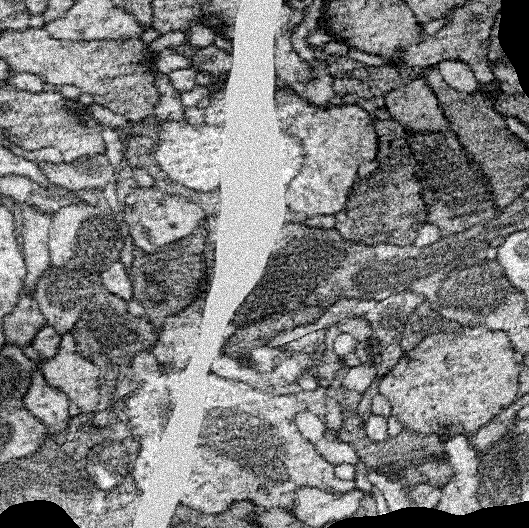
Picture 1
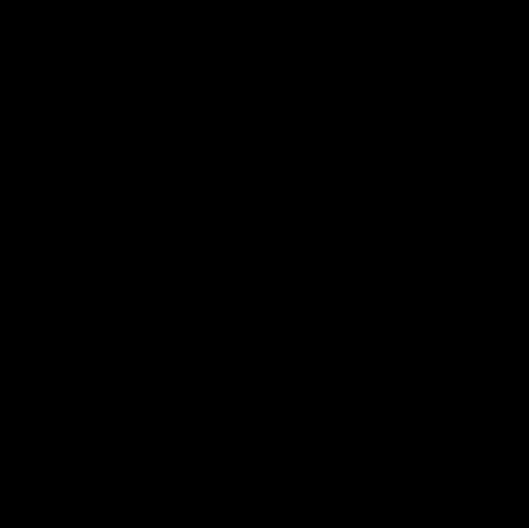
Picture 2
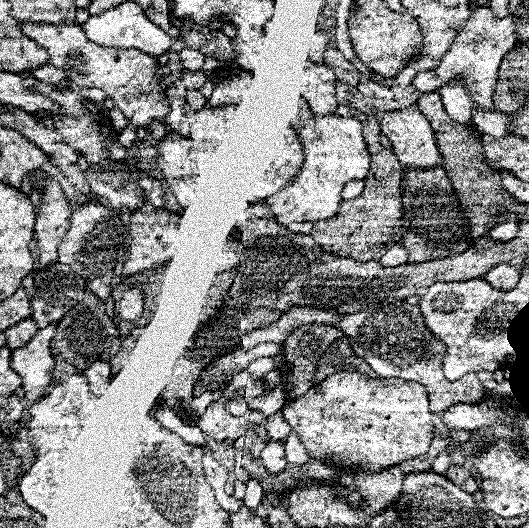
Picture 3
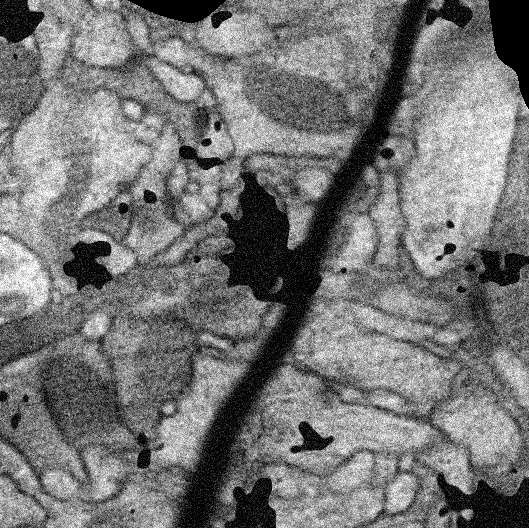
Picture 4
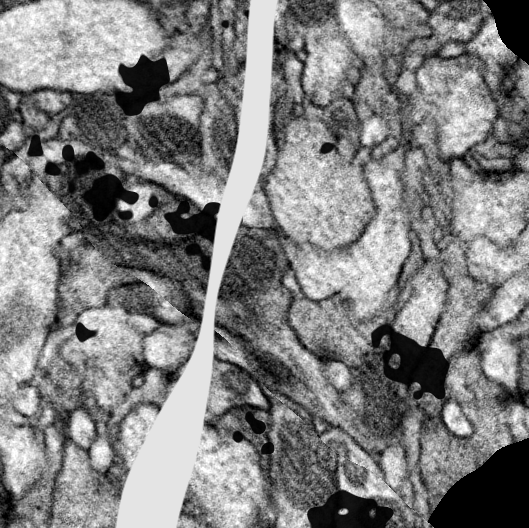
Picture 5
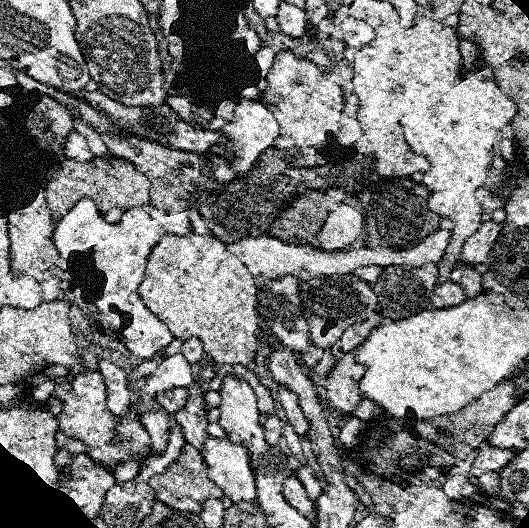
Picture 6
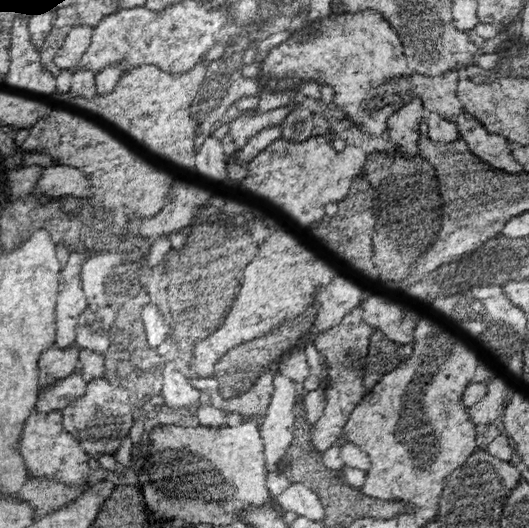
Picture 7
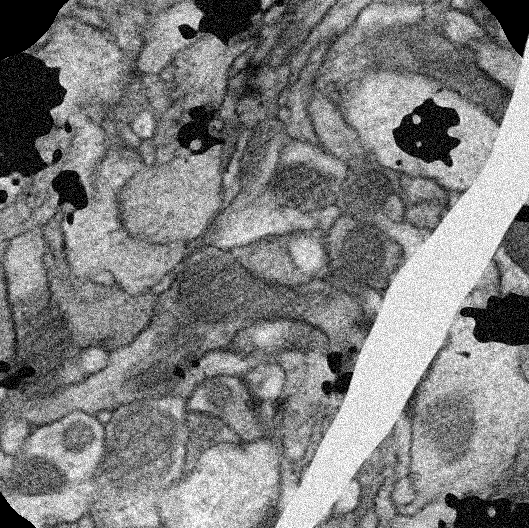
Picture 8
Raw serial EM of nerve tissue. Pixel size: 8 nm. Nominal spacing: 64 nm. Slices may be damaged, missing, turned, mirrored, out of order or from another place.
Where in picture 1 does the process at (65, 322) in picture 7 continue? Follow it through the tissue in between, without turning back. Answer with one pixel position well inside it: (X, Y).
(36, 225)

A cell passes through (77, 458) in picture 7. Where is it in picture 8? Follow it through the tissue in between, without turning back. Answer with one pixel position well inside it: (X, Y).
(514, 279)

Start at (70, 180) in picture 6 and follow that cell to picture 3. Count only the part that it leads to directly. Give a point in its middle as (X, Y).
(366, 226)

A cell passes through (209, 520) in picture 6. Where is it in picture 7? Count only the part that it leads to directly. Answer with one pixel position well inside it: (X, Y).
(76, 45)

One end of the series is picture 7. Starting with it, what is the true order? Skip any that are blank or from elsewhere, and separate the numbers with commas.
7, 4, 1, 3, 8, 5, 6

